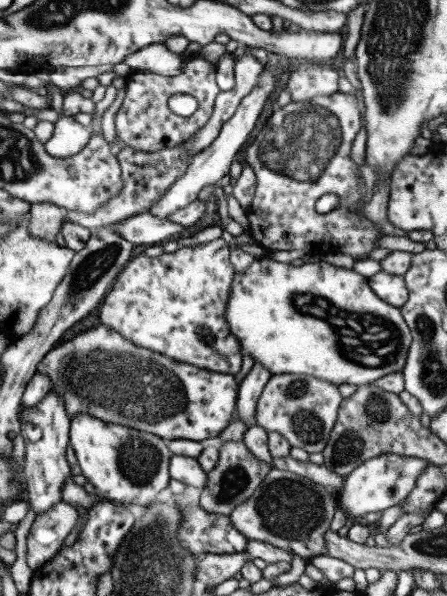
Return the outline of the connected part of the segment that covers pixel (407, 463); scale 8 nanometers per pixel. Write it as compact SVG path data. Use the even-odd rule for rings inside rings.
M382 453L361 463L344 478L343 487L337 492L338 506L352 517L362 517L372 511L381 511L399 505L414 489L418 476L429 466L427 459L406 457L394 453Z

